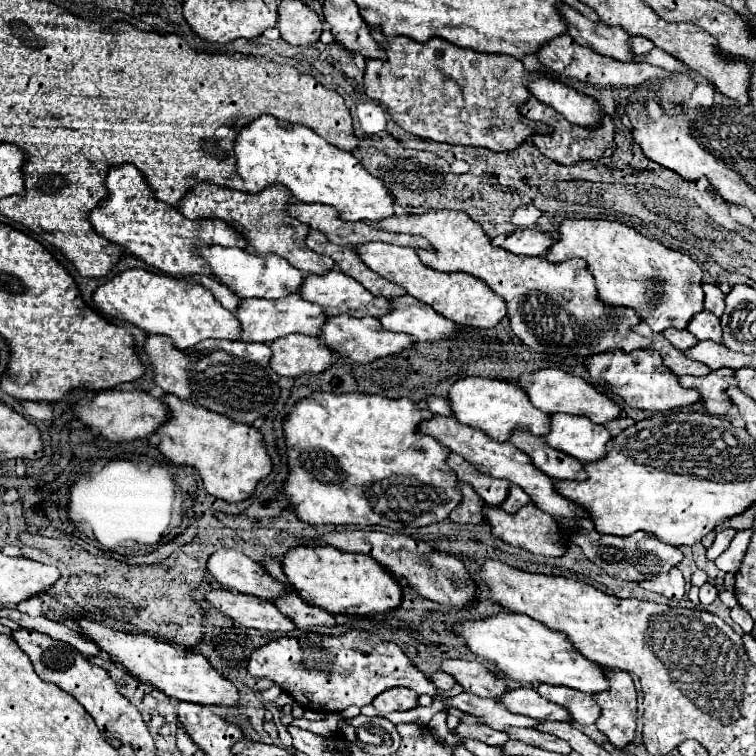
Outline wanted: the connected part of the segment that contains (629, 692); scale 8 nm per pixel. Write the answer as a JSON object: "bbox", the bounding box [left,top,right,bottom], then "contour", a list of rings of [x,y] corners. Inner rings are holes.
{"bbox":[592,667,636,749],"contour":[[[606,667],[604,671],[610,689],[592,695],[602,707],[596,727],[610,739],[612,745],[624,749],[634,739],[636,731],[636,687],[630,673]]]}

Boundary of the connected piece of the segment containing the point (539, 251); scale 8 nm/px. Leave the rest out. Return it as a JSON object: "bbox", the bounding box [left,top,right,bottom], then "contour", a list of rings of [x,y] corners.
{"bbox":[502,227,554,257],"contour":[[[530,227],[530,229],[516,229],[512,235],[506,237],[502,247],[514,255],[518,253],[524,257],[536,257],[536,255],[544,255],[544,251],[552,243],[554,241],[546,233]]]}

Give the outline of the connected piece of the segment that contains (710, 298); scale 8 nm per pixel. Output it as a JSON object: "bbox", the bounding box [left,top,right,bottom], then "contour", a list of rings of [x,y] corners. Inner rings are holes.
{"bbox":[702,283,724,317],"contour":[[[704,283],[702,289],[706,293],[704,309],[712,311],[716,317],[722,317],[722,313],[724,313],[724,293],[716,285],[712,285],[712,283]]]}

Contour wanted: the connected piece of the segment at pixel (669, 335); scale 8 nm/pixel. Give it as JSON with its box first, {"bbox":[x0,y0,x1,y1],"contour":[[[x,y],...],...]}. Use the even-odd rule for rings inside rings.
{"bbox":[662,329,698,351],"contour":[[[666,329],[666,331],[662,331],[662,335],[664,335],[674,347],[678,347],[680,351],[686,351],[686,349],[692,347],[694,343],[698,343],[698,339],[696,339],[690,331],[686,331],[686,329],[682,329],[682,331],[678,331],[678,329]]]}

